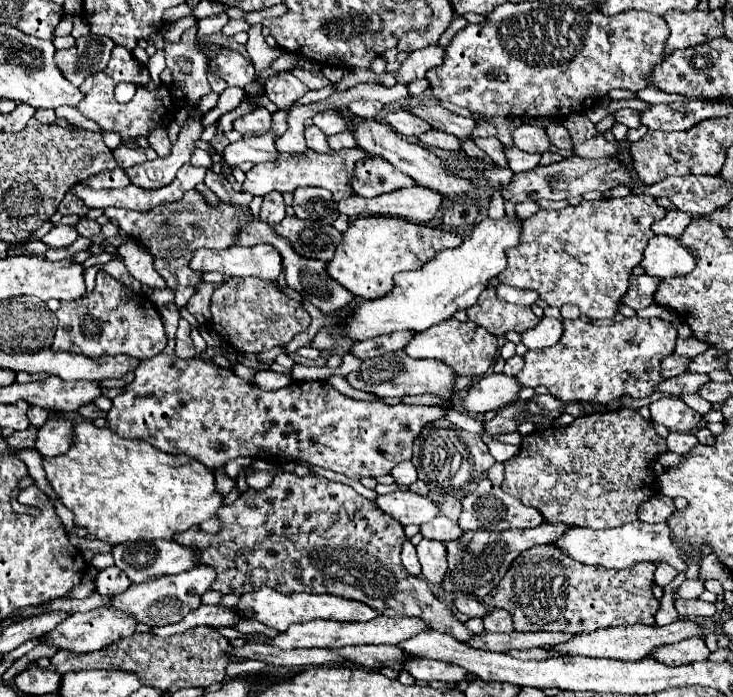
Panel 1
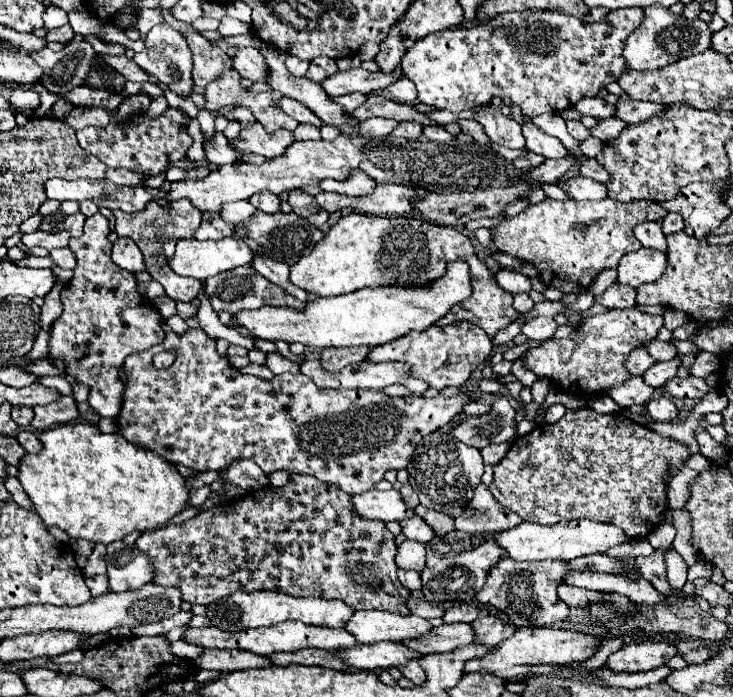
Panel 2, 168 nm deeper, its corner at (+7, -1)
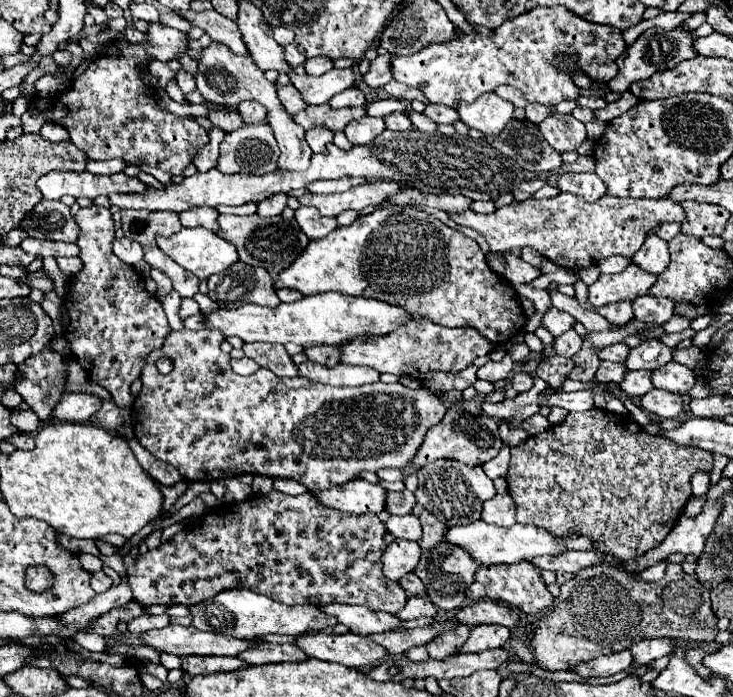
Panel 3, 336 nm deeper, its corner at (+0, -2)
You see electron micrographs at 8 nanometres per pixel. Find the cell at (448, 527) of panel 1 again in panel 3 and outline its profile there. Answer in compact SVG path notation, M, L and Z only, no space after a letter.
M401 515L401 517L389 517L385 521L387 533L391 533L395 539L411 539L417 541L421 537L421 523L415 515Z

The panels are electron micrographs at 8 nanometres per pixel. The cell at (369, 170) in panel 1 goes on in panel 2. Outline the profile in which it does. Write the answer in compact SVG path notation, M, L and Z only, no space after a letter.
M352 170L346 180L322 180L320 188L324 192L336 192L346 196L366 196L376 190L376 182L362 170Z

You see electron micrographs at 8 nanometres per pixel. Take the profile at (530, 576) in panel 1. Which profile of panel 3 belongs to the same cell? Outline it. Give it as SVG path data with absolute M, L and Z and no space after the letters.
M511 563L511 565L489 565L475 571L475 581L467 587L467 595L473 599L495 599L505 601L509 605L515 605L517 609L525 611L527 615L537 615L543 609L549 609L553 605L551 593L545 589L545 583L539 577L539 569L533 569L531 563Z

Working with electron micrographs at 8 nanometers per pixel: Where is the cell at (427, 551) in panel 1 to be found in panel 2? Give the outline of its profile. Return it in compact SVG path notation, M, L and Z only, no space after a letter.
M406 540L398 546L398 554L396 554L396 564L398 568L412 568L422 572L426 566L426 546L422 542L414 542L414 540Z

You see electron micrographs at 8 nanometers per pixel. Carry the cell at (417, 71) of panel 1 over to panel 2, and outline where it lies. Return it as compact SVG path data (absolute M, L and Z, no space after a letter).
M352 68L348 72L336 72L332 74L328 80L322 82L322 88L328 92L328 96L336 98L336 96L346 96L352 92L360 92L360 94L372 94L378 90L386 90L388 86L392 86L396 80L402 78L402 70L396 68L394 72L368 72L364 68Z

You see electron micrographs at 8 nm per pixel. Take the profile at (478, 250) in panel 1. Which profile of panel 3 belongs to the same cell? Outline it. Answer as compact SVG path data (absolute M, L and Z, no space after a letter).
M317 293L307 295L295 303L281 303L273 309L261 305L241 305L237 309L217 309L205 313L205 329L219 329L225 337L237 335L243 341L261 341L261 343L297 343L301 347L311 345L341 345L343 341L351 341L355 337L367 335L387 335L397 329L397 325L405 325L411 321L407 311L399 307L387 305L383 301L353 297L345 293Z

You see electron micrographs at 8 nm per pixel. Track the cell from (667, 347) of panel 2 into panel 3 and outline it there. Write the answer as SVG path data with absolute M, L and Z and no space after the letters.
M649 339L629 351L625 359L625 369L627 371L635 371L635 369L653 371L653 369L663 367L669 361L671 361L671 347L663 345L657 339Z

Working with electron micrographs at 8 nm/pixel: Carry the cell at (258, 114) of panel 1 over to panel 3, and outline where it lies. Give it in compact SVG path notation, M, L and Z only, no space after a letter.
M243 101L239 105L239 113L245 123L263 123L263 117L267 115L267 109L259 101Z

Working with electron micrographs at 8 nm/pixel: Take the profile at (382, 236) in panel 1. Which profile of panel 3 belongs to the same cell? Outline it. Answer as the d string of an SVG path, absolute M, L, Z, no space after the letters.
M379 207L371 215L361 215L349 227L337 227L327 237L311 241L295 265L279 273L273 287L297 289L303 295L339 291L379 299L405 309L413 319L425 317L445 327L475 327L495 347L511 341L513 335L527 323L515 289L509 283L501 283L501 277L489 269L479 245L461 231L455 231L439 219L413 207Z

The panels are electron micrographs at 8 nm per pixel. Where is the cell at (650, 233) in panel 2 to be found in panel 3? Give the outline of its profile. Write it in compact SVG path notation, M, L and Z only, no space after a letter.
M651 233L643 247L633 255L633 263L639 265L643 271L651 273L651 275L659 275L667 269L669 265L669 249L665 241L659 241L659 237L655 237L655 233Z

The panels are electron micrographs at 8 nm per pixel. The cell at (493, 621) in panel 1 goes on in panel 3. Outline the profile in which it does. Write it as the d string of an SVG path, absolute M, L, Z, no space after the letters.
M477 625L471 629L471 635L459 653L479 653L485 649L505 647L509 643L509 637L511 631L503 629L501 625Z

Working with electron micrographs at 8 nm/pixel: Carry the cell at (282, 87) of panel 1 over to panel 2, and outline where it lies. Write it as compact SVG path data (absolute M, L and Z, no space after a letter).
M236 48L232 58L234 58L234 68L240 72L242 78L248 78L248 80L258 82L258 84L268 84L270 68L268 68L260 50Z

